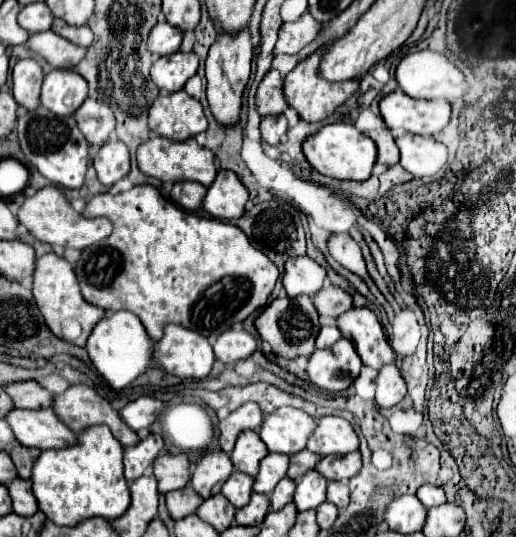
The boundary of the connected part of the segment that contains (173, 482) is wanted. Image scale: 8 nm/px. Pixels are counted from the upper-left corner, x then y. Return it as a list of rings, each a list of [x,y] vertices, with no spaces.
[[[163,453],[153,463],[153,473],[155,473],[157,483],[159,483],[159,493],[165,495],[169,491],[183,489],[191,479],[189,459],[185,453],[179,453],[179,455]]]

